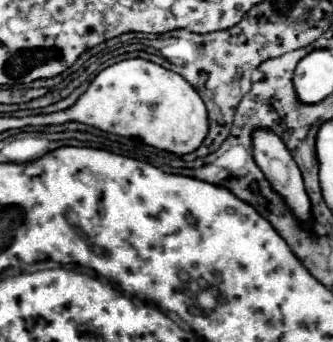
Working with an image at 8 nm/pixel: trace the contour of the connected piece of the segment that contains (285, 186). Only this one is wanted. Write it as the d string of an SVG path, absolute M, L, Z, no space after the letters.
M253 130L251 134L253 138L253 156L255 156L255 162L257 166L263 170L265 178L271 182L273 190L277 194L281 194L289 208L295 212L295 216L299 220L303 220L307 224L307 228L311 228L311 204L309 204L309 196L305 194L305 186L303 186L303 178L301 178L301 172L293 160L293 156L289 154L289 150L285 148L285 144L281 142L281 138L277 138L277 134L273 134L273 130Z

